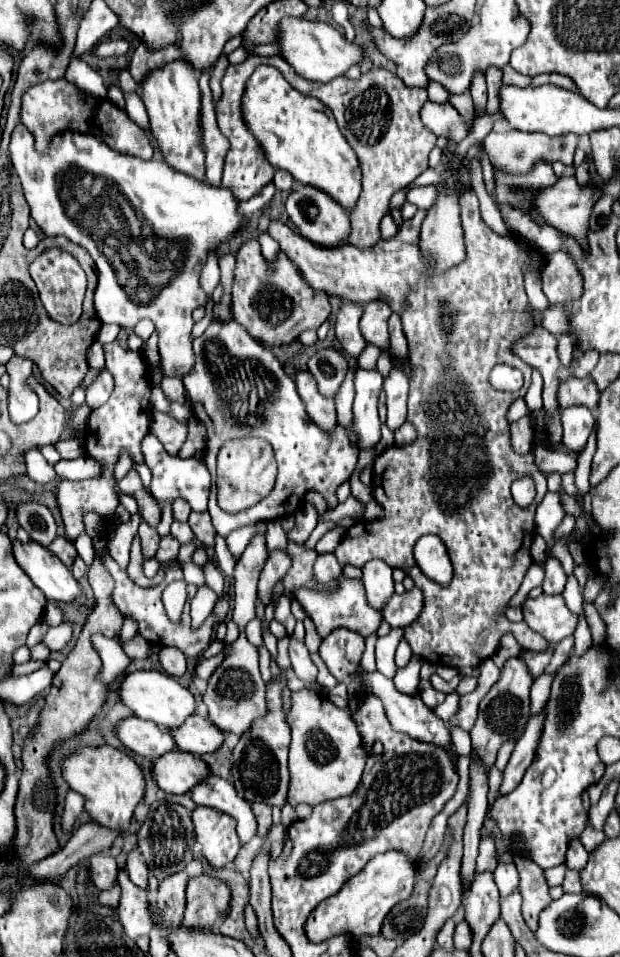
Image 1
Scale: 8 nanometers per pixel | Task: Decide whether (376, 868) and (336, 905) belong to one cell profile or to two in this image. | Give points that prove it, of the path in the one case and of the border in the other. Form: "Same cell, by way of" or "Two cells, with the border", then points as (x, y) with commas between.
Same cell, by way of (368, 879)

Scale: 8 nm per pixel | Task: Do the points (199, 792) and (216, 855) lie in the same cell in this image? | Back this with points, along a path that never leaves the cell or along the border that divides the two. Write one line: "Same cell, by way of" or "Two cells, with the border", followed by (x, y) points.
Two cells, with the border (197, 806), (214, 808), (214, 810), (219, 810), (234, 818), (241, 845)

